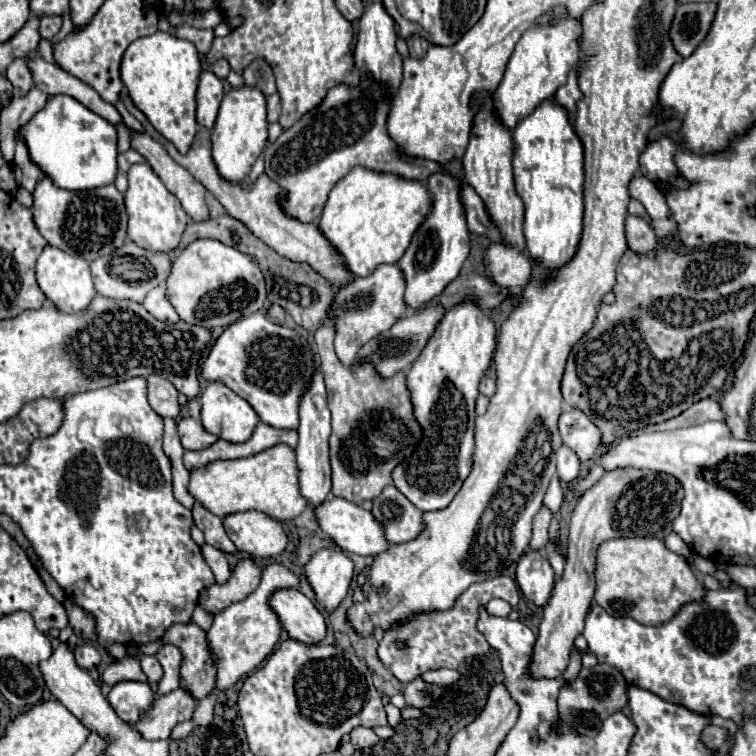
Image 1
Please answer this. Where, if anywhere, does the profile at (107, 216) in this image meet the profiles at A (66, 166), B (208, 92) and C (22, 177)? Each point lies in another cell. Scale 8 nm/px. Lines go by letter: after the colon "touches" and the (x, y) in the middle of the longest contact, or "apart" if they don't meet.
A: touches (75, 190)
B: apart
C: touches (36, 184)

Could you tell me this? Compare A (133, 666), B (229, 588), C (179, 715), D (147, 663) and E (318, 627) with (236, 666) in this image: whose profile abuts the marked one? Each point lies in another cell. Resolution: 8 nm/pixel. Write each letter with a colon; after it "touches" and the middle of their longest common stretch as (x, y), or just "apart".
A: apart
B: touches (246, 596)
C: apart
D: apart
E: touches (272, 608)

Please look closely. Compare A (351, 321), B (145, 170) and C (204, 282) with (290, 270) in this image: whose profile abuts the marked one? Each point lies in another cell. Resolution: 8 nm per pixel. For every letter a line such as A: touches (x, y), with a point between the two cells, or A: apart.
A: touches (329, 305)
B: touches (182, 234)
C: touches (238, 251)

